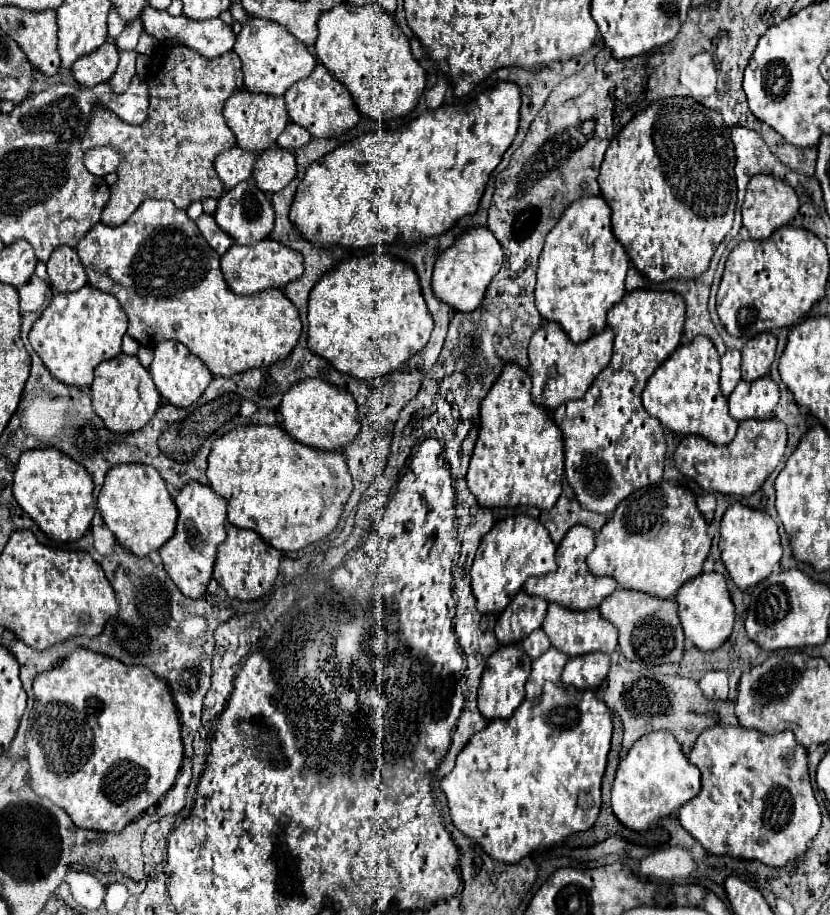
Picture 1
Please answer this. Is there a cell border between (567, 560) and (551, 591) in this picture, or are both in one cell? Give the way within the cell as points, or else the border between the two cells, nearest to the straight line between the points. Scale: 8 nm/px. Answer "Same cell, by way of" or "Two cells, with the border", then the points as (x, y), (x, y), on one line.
Same cell, by way of (567, 574)

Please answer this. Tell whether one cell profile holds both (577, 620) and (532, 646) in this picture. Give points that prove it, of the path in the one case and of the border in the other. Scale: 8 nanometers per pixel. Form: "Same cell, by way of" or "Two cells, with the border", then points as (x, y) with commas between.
Two cells, with the border (541, 628), (544, 630), (544, 633), (546, 633), (546, 635), (548, 636), (548, 639), (550, 639), (551, 646)

